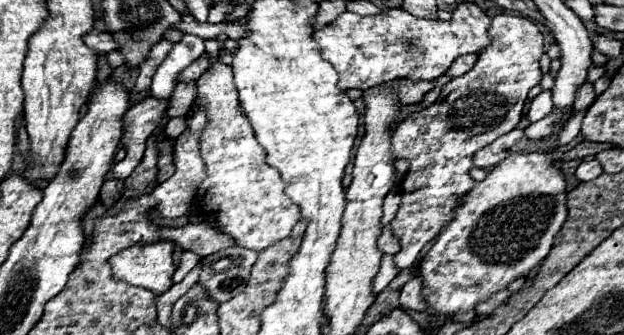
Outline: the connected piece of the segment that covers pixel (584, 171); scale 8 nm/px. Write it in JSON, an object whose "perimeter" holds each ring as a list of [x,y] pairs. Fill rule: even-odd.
{"perimeter":[[[591,159],[591,161],[583,161],[583,163],[577,167],[575,177],[577,177],[579,181],[591,181],[591,179],[599,177],[601,173],[603,173],[601,165],[599,165],[595,159]]]}

